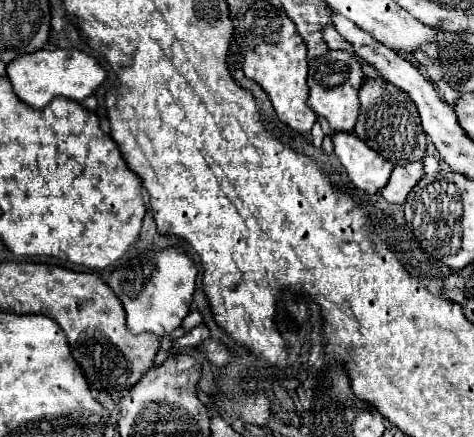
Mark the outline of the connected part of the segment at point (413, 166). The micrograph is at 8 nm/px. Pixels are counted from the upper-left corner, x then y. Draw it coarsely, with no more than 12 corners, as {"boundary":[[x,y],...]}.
{"boundary":[[422,162],[396,166],[382,196],[404,204],[424,176]]}

